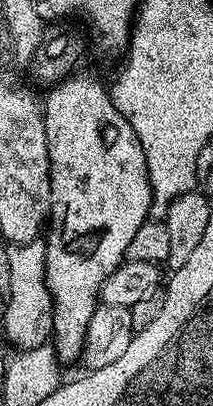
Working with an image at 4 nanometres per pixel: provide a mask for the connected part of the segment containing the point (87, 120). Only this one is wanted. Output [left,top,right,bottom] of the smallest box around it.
[43,73,153,363]

